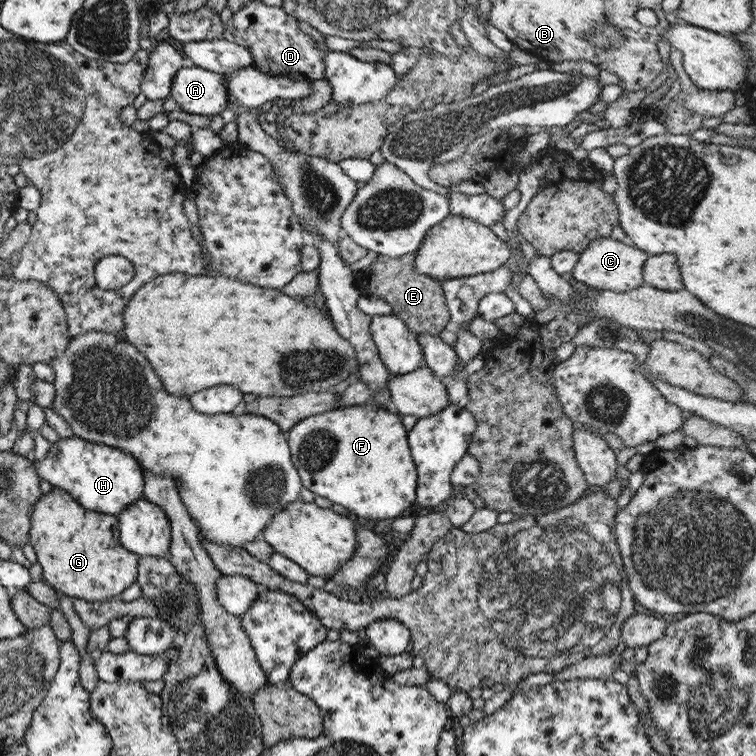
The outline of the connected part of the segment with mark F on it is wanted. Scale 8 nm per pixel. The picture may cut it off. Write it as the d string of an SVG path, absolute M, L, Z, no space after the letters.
M363 402L302 418L285 434L301 484L313 494L371 520L400 517L413 504L417 472L399 414Z

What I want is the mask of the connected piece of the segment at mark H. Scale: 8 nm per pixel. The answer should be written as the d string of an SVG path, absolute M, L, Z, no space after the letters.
M73 434L51 443L43 460L33 460L33 470L52 487L67 492L82 508L101 514L118 516L123 507L137 501L143 492L141 467L132 455L103 443L85 441Z

